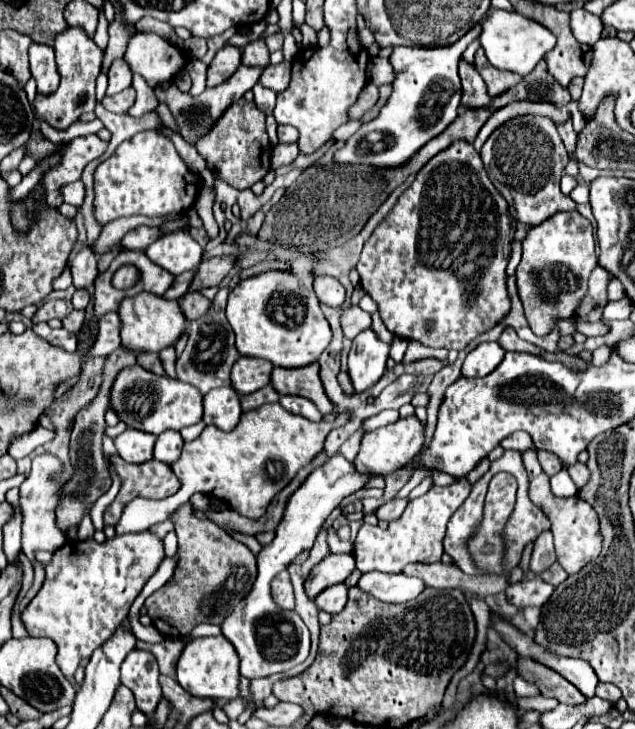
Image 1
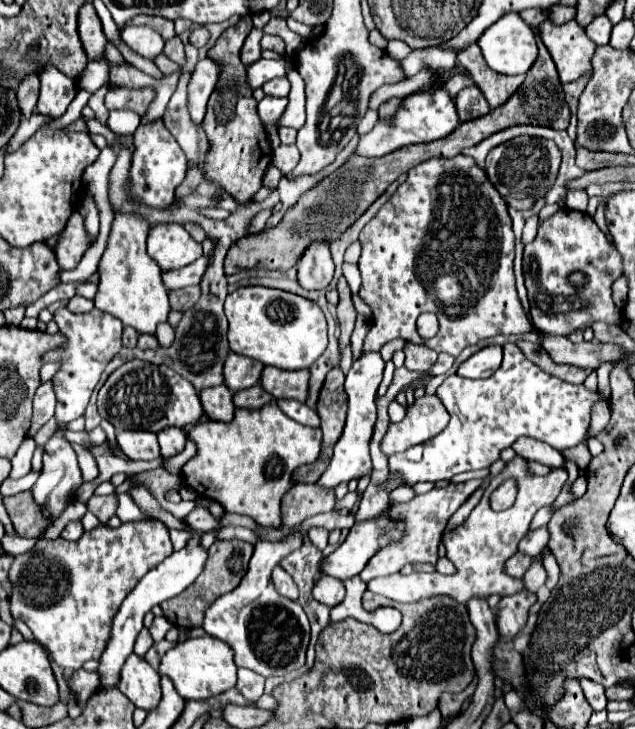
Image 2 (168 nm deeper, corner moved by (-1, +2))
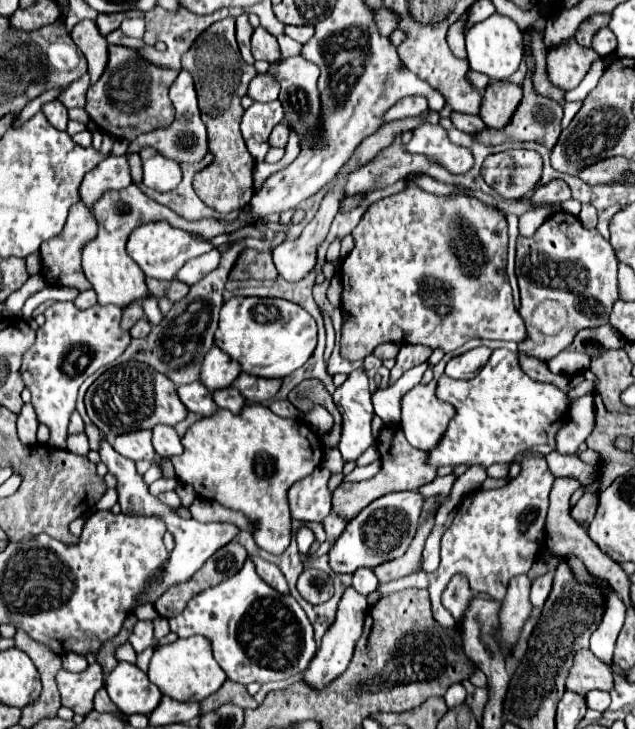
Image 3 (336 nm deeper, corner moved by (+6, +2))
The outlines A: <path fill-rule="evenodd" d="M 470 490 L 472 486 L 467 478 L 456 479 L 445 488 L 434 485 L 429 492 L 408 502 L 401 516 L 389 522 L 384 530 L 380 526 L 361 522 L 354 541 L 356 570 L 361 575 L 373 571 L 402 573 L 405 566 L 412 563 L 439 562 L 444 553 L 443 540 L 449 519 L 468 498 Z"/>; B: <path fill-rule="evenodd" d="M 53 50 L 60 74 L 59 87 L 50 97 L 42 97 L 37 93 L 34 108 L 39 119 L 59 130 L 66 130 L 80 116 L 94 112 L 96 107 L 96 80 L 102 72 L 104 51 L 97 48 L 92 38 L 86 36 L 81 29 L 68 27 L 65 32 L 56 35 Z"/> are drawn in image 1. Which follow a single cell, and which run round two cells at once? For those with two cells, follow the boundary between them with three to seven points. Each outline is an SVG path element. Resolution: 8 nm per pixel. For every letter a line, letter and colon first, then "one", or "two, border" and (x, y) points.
A: one
B: one

